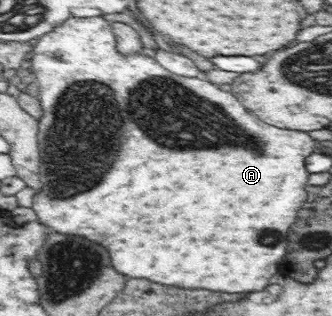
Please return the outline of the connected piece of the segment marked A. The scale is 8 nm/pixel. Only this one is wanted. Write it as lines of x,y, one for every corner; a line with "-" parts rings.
103,16
89,17
89,18
70,18
66,22
62,22
60,26
56,26
52,31
41,35
38,38
36,45
33,47
33,51
30,54
32,63
31,77
36,79
38,84
38,101
42,106
43,115
39,121
39,133
37,134
40,149
41,167
39,180
42,182
42,189
40,193
34,195
32,209
38,216
38,222
42,225
48,226
52,231
60,233
62,235
77,235
78,237
86,237
90,241
96,241
98,245
106,247
108,253
110,253
110,259
112,259
112,265
118,273
122,275
128,275
128,277
134,277
134,279
150,279
154,283
164,284
168,286
180,287
182,289
206,289
208,291
218,291
229,294
247,294
254,291
262,291
263,288
268,285
268,279
274,274
279,274
279,264
285,258
290,257
289,240
286,239
289,235
290,225
297,221
298,210
302,207
302,203
305,203
308,199
307,187
308,187
308,175
306,159
314,153
316,149
315,140
302,131
285,130
282,128
274,127
263,123
262,120
255,116
253,113
248,113
248,110
244,111
245,107
236,99
237,96
222,89
217,85
206,81
204,77
198,77
194,79
188,79
183,75
176,75
164,69
155,58
146,56
140,53
134,53
132,55
122,55
116,47
116,38
112,29
111,22
107,21

